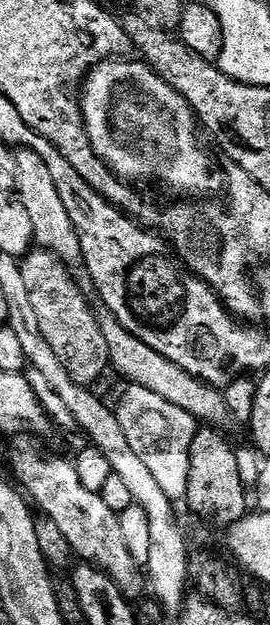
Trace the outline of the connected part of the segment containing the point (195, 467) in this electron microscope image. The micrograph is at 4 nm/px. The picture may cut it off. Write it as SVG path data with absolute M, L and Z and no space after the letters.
M200 427L197 428L196 432L193 435L192 442L190 443L189 449L189 487L188 493L186 496L186 504L188 503L189 507L193 509L194 512L198 513L200 516L205 517L208 521L217 521L218 524L223 525L223 527L229 527L235 524L236 521L242 520L246 514L249 512L248 508L248 501L250 505L250 497L244 494L244 477L240 474L240 461L236 458L236 453L232 450L232 445L228 442L228 437L221 431L219 428L216 427Z

